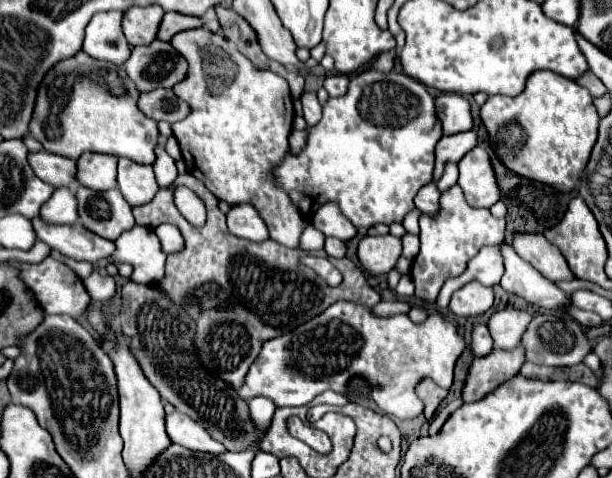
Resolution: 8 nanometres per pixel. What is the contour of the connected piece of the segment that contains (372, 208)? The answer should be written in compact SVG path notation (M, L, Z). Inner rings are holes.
M364 71L350 79L346 95L334 99L330 97L324 103L320 123L308 127L306 145L296 155L288 151L286 159L274 165L272 177L306 219L310 219L326 201L332 201L338 203L340 213L356 229L368 229L378 223L402 223L402 219L416 209L414 197L418 189L434 181L434 147L440 137L442 127L434 113L434 99L422 83L404 73Z

